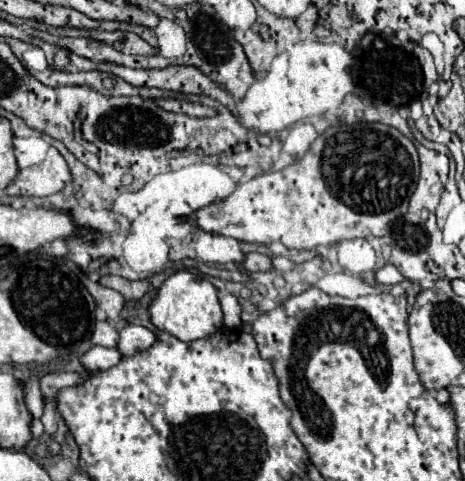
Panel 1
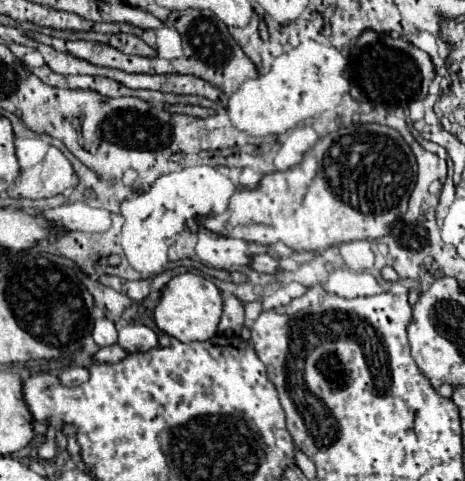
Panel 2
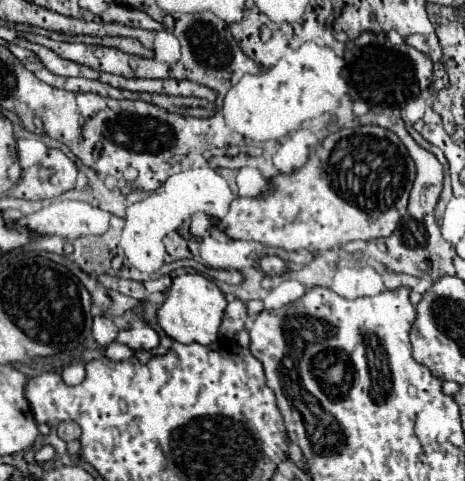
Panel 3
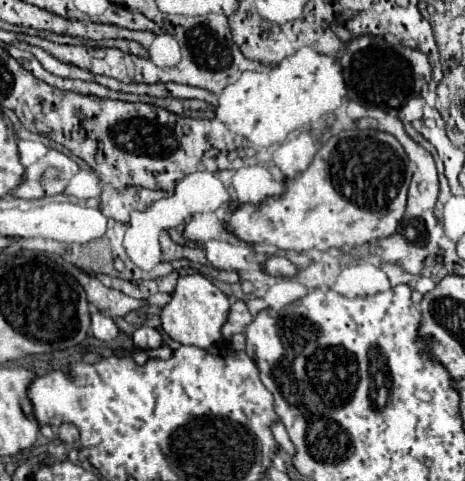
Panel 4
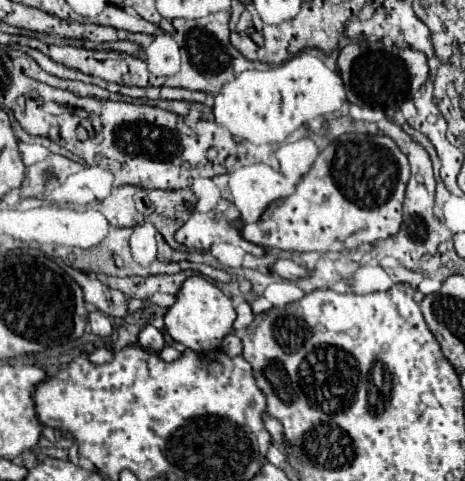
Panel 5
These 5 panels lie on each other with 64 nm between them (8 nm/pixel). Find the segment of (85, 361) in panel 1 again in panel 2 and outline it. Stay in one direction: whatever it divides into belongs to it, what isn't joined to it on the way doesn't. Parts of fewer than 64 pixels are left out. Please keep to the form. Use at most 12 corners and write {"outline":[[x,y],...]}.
{"outline":[[118,344],[100,348],[92,356],[100,364],[116,364],[126,352]]}

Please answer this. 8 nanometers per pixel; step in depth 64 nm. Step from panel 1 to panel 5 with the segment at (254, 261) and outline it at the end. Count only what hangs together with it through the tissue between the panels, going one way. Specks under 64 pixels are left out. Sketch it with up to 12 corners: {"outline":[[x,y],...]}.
{"outline":[[288,258],[272,264],[270,272],[286,280],[298,280],[308,274]]}

